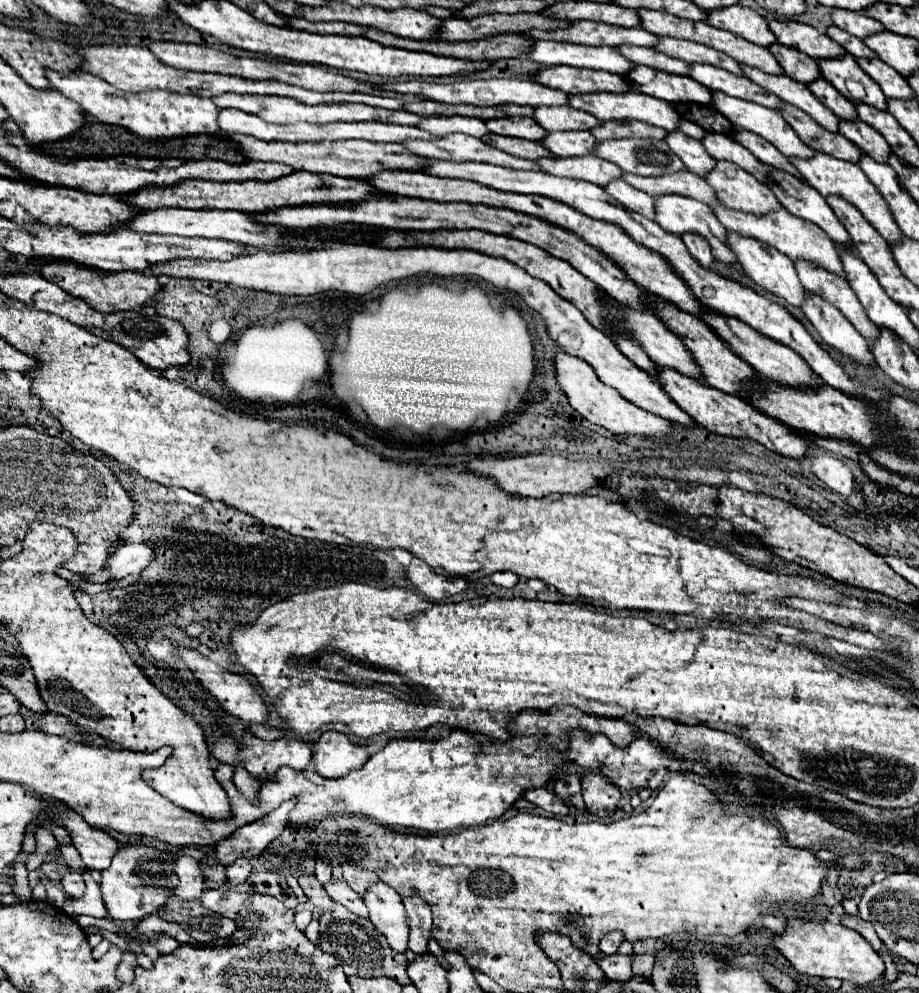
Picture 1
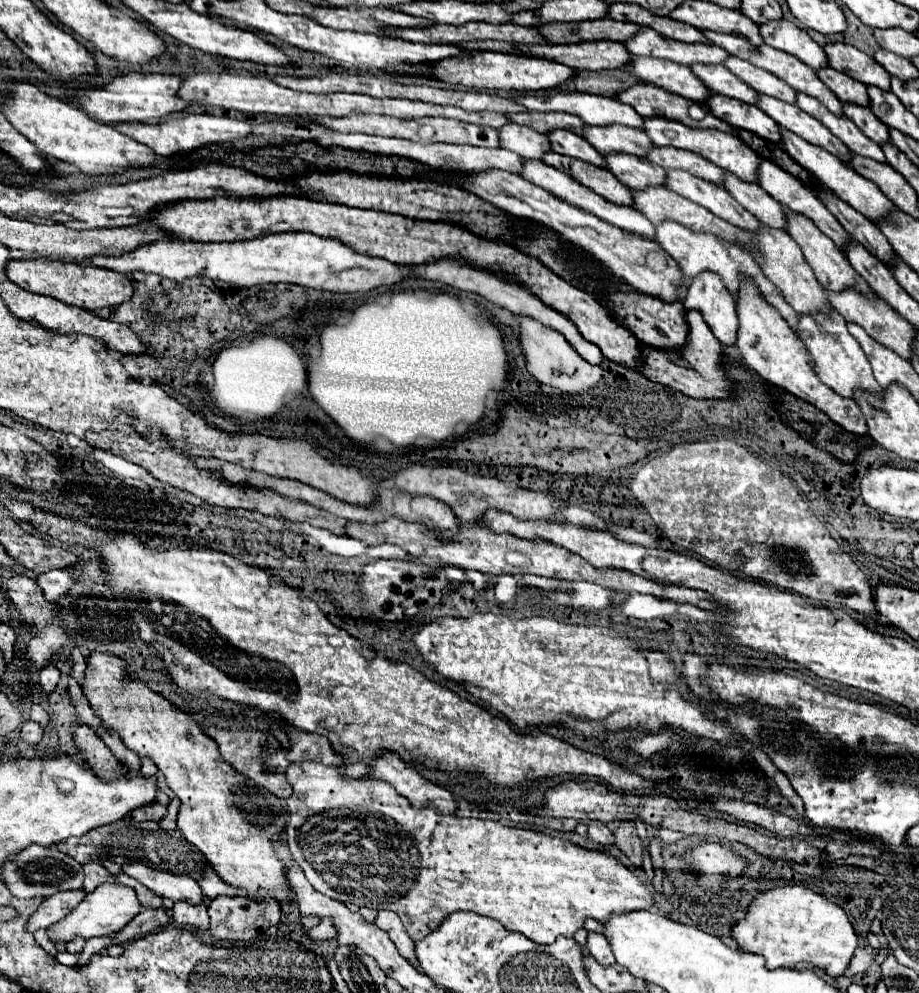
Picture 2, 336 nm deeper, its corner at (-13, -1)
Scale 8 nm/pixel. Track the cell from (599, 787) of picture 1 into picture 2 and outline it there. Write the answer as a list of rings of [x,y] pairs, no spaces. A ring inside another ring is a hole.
[[[618,822],[614,828],[614,838],[616,846],[630,858],[630,862],[634,866],[642,866],[642,840],[634,822]]]

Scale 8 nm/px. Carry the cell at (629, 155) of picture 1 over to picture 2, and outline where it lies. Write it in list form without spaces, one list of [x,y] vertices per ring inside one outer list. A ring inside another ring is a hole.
[[[666,170],[664,186],[708,208],[712,214],[738,228],[756,230],[760,226],[760,222],[746,208],[742,208],[722,186],[714,186],[714,182],[706,182],[704,178],[694,178],[692,174],[686,174],[686,170]]]

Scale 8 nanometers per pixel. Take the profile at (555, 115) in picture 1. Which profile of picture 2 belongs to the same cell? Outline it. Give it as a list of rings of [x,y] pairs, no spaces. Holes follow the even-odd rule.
[[[584,126],[584,138],[600,152],[626,152],[636,156],[646,156],[654,146],[644,130],[634,130],[630,126]]]

